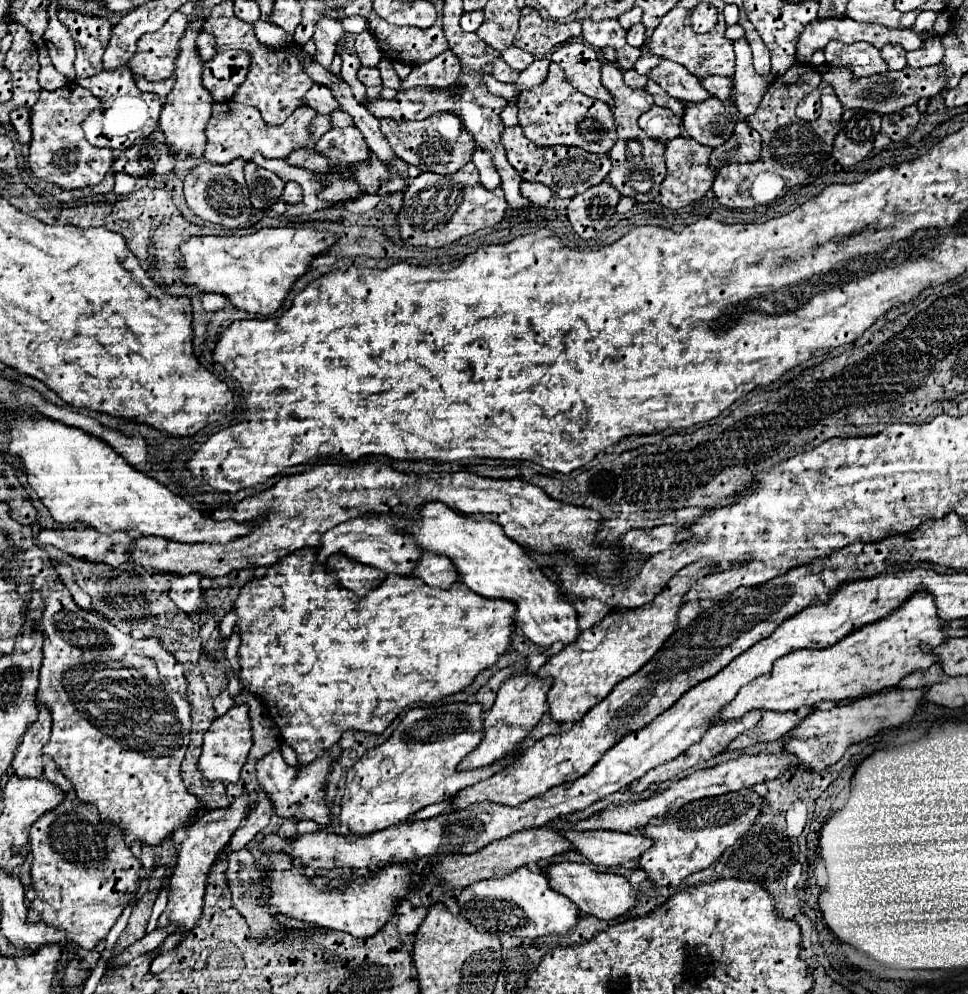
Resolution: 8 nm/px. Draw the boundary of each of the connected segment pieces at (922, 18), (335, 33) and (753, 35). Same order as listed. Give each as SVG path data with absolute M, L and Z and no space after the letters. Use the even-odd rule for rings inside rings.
M923 11L919 14L919 18L917 18L917 22L913 24L911 29L921 37L925 38L929 33L933 32L933 25L938 16L937 12L933 11Z
M321 18L315 24L315 34L313 34L313 40L317 44L315 60L323 68L329 68L329 72L331 72L331 62L335 58L335 50L337 46L343 44L343 36L345 36L345 30L341 22L335 18Z
M745 12L739 14L739 24L745 28L745 38L747 38L749 44L751 44L751 50L753 50L753 64L755 64L757 74L769 76L769 74L771 74L771 70L769 70L769 50L767 50L767 46L763 46L761 36L759 36L757 30L753 28L753 24L749 24Z

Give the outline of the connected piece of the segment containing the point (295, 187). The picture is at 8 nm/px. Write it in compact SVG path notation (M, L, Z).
M287 182L281 198L283 198L287 204L297 204L297 202L301 200L301 196L303 196L301 186L299 186L299 184L293 184L293 182Z

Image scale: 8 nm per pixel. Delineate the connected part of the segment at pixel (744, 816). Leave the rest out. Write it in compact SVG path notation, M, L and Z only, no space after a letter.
M753 790L729 792L713 798L701 798L685 804L677 814L659 826L645 826L639 832L653 840L653 846L641 854L639 868L655 886L679 886L693 872L709 868L729 846L733 846L755 822L763 810L763 798Z

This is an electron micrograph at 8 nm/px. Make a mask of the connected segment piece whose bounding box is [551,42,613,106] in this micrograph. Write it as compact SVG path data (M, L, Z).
M569 42L555 48L551 60L565 70L567 80L579 92L613 106L613 98L601 84L601 58L585 42Z

